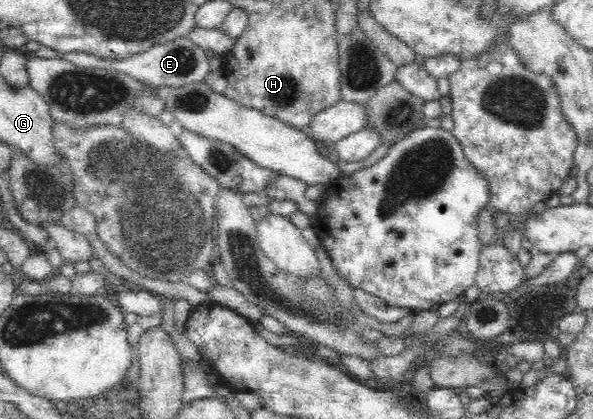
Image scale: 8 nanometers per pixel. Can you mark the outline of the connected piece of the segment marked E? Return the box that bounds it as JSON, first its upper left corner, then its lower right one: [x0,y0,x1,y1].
[58,35,210,88]

